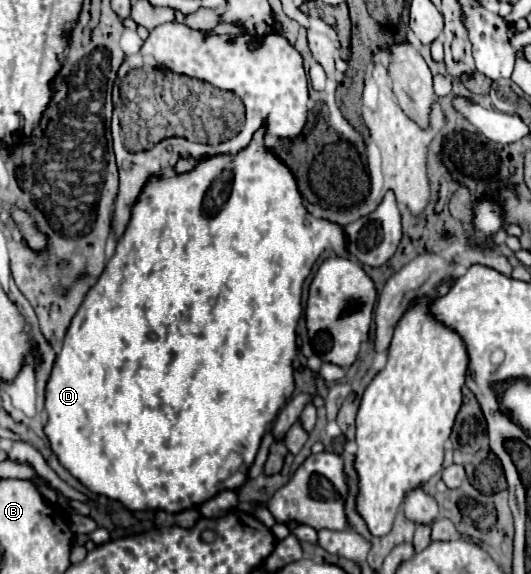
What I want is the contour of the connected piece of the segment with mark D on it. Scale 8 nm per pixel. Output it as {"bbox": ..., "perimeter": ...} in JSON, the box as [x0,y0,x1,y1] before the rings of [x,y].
{"bbox":[44,130,346,514],"perimeter":[[[264,130],[256,132],[252,144],[236,156],[214,156],[196,164],[188,174],[174,174],[172,178],[148,180],[136,206],[132,220],[118,242],[116,254],[108,260],[98,282],[88,290],[66,332],[60,354],[56,356],[50,380],[46,384],[46,424],[44,434],[50,440],[60,464],[90,492],[102,494],[120,502],[130,512],[136,510],[164,510],[176,514],[188,508],[202,506],[222,490],[238,490],[246,484],[248,472],[258,454],[262,436],[294,392],[293,360],[297,355],[297,326],[302,314],[302,284],[310,274],[314,262],[324,250],[336,254],[346,252],[346,234],[342,226],[316,220],[302,204],[292,172],[262,144]]]}

